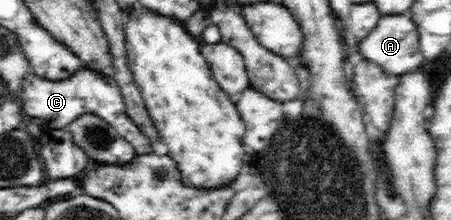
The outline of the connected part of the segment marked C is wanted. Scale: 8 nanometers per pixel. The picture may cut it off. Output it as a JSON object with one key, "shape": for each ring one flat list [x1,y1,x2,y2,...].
{"shape":[[90,68,78,70,76,74,72,74,72,77,64,81,44,80,34,73,28,75,20,94,21,107,29,118,36,117,44,120,48,131,56,132,64,129,78,115,82,115,83,112,92,112,112,125,132,146,137,155,154,153,150,137,146,136,146,133,142,132,142,129,127,115,122,93,112,76,104,76,100,74,100,71]]}

